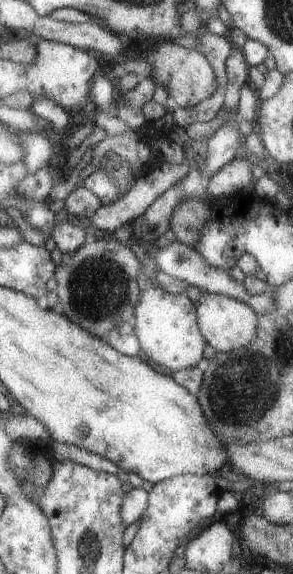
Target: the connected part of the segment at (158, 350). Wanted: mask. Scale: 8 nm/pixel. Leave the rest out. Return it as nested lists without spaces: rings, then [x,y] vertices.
[[[154,285],[147,286],[138,295],[132,326],[139,342],[139,350],[144,352],[147,363],[155,368],[164,366],[172,373],[196,364],[206,346],[197,327],[195,304],[185,294],[173,295]]]

